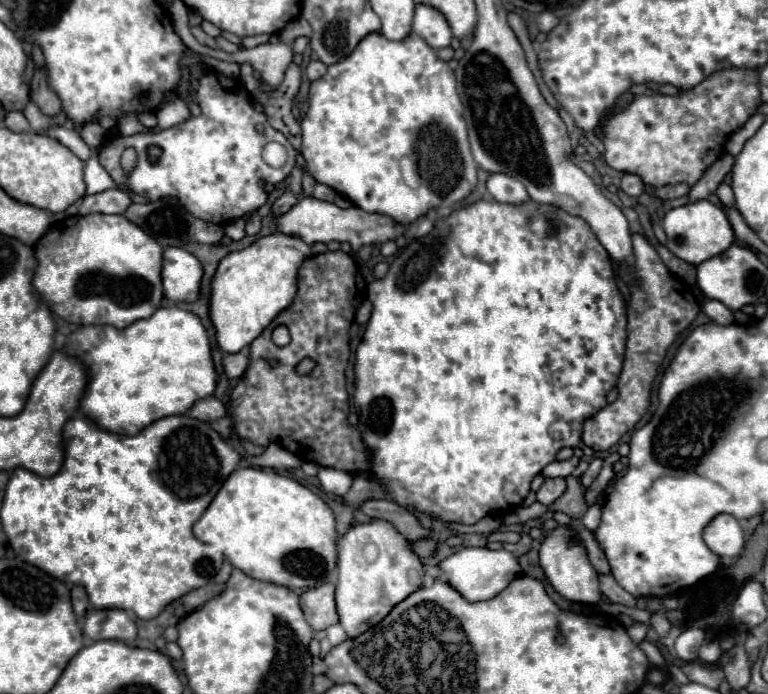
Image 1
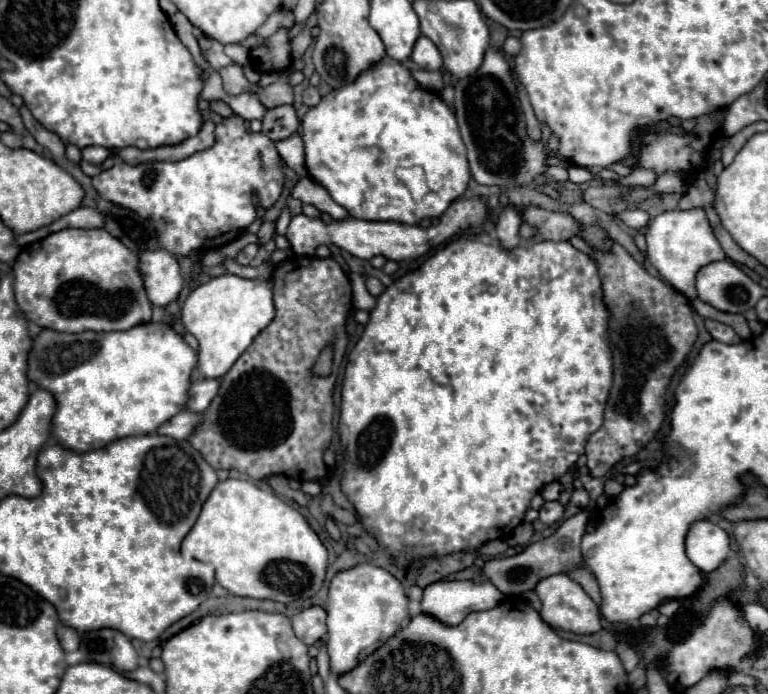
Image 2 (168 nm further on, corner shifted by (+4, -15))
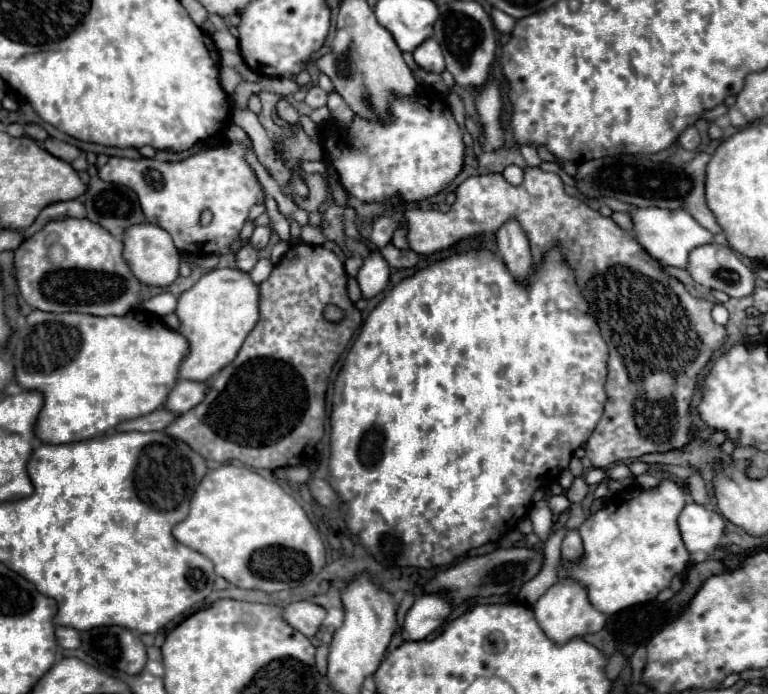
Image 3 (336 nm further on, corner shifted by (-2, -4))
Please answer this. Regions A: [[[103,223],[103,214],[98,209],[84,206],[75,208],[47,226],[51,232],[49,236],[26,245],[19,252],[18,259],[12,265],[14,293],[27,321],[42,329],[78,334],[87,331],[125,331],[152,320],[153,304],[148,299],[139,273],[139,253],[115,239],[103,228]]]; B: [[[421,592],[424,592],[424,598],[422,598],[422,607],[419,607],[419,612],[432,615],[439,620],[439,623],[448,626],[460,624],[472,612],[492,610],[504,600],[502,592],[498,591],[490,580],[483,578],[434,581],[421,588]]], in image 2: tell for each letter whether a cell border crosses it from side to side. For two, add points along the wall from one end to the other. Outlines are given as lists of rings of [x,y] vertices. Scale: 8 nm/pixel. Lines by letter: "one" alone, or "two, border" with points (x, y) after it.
A: two, border (102, 227), (66, 227), (51, 233)
B: one

